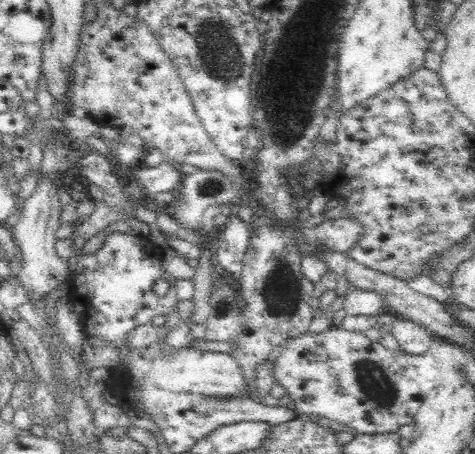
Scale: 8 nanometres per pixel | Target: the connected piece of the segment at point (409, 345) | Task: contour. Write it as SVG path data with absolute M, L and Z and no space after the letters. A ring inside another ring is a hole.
M403 318L392 326L392 336L400 345L400 350L411 355L424 354L432 346L435 339L421 325Z

